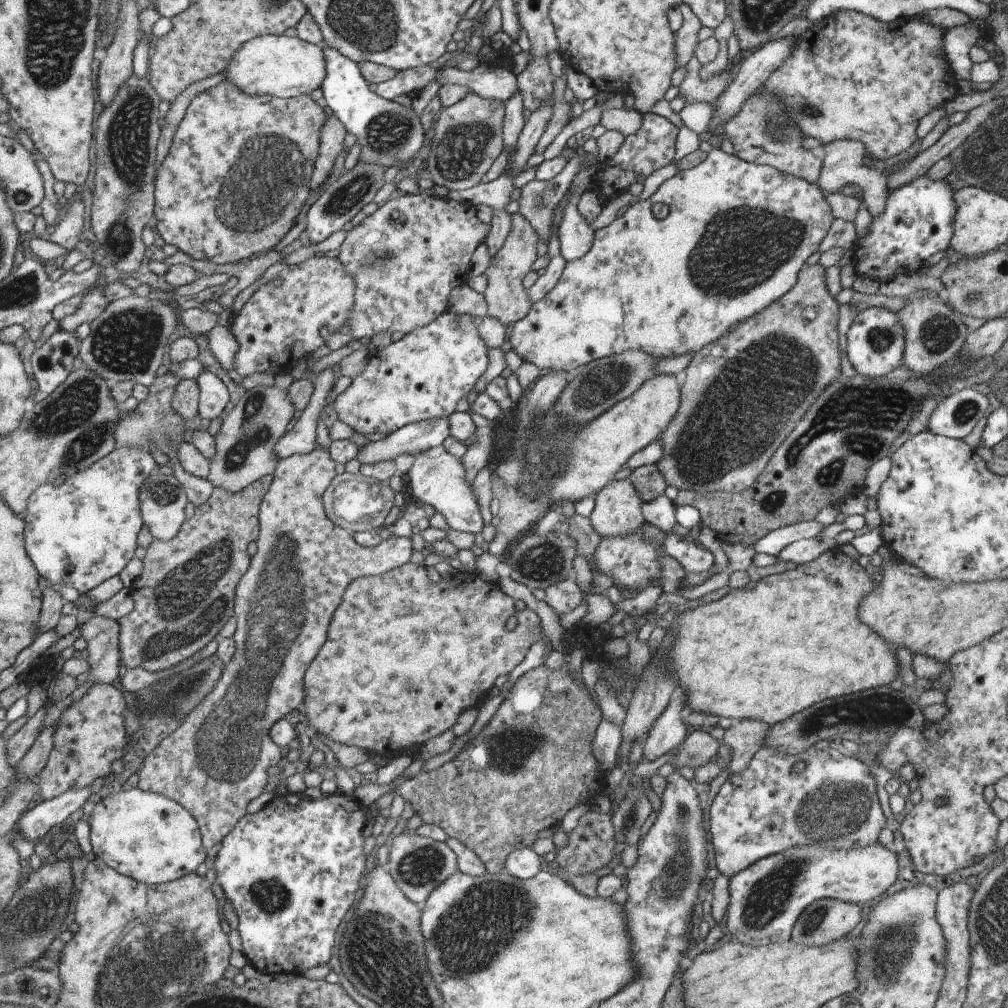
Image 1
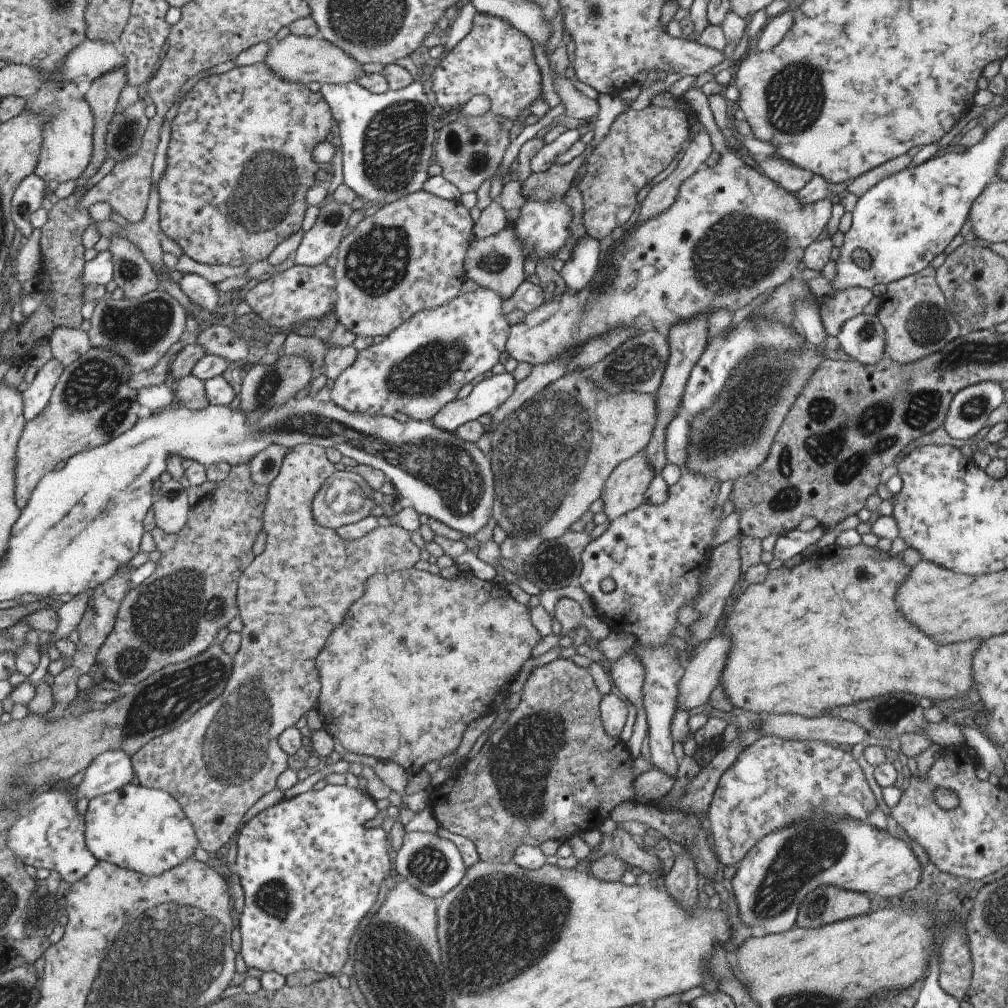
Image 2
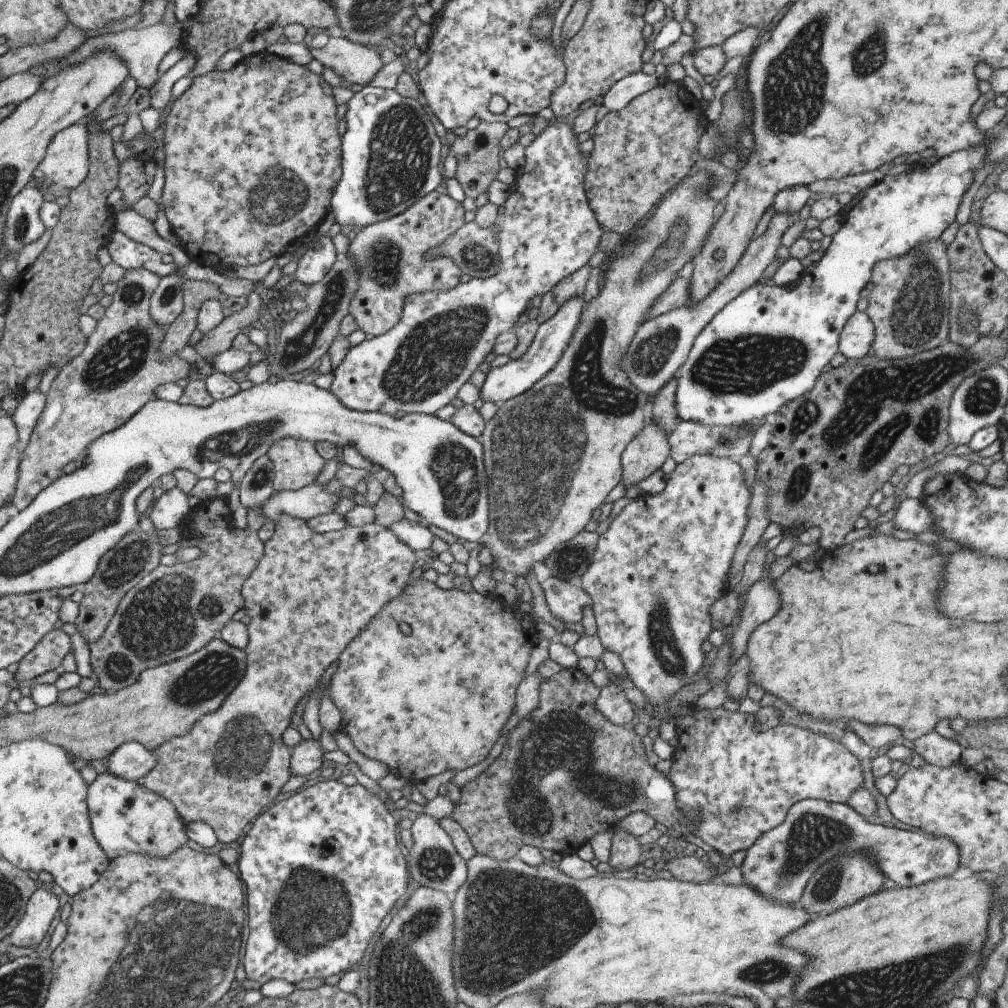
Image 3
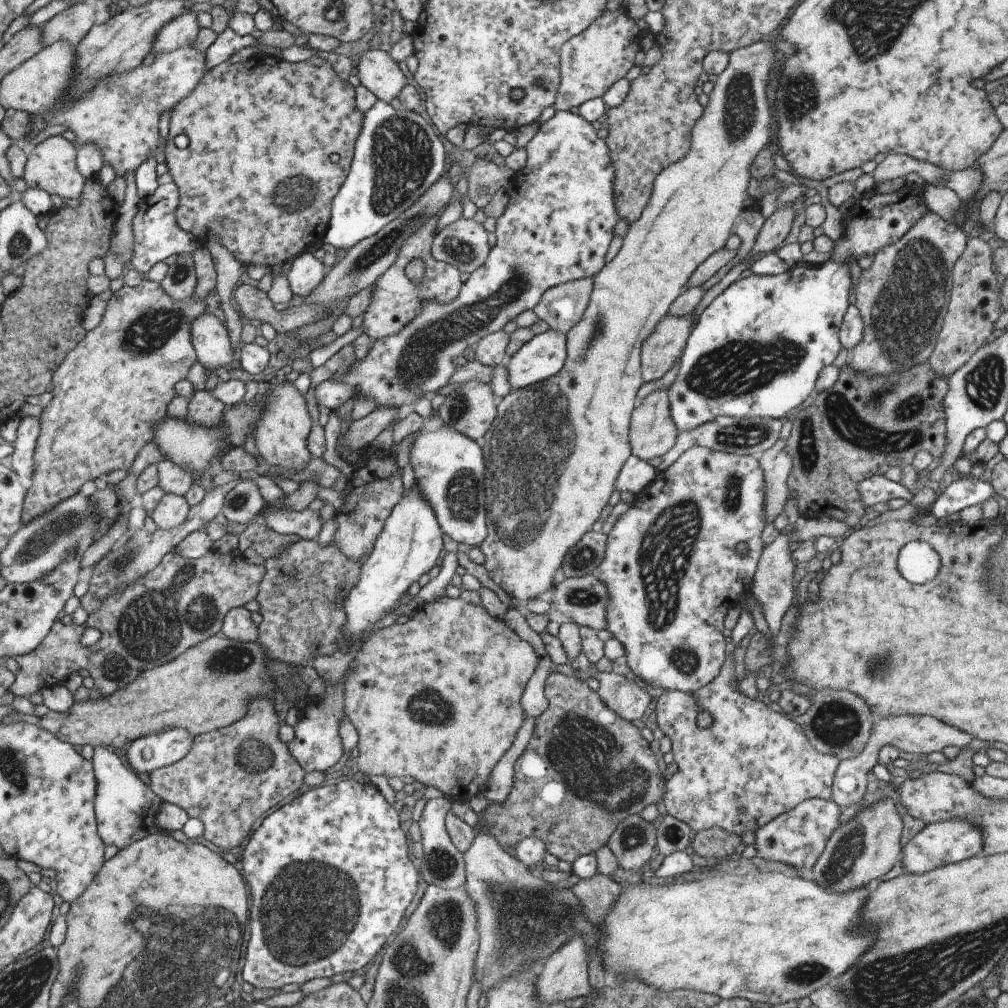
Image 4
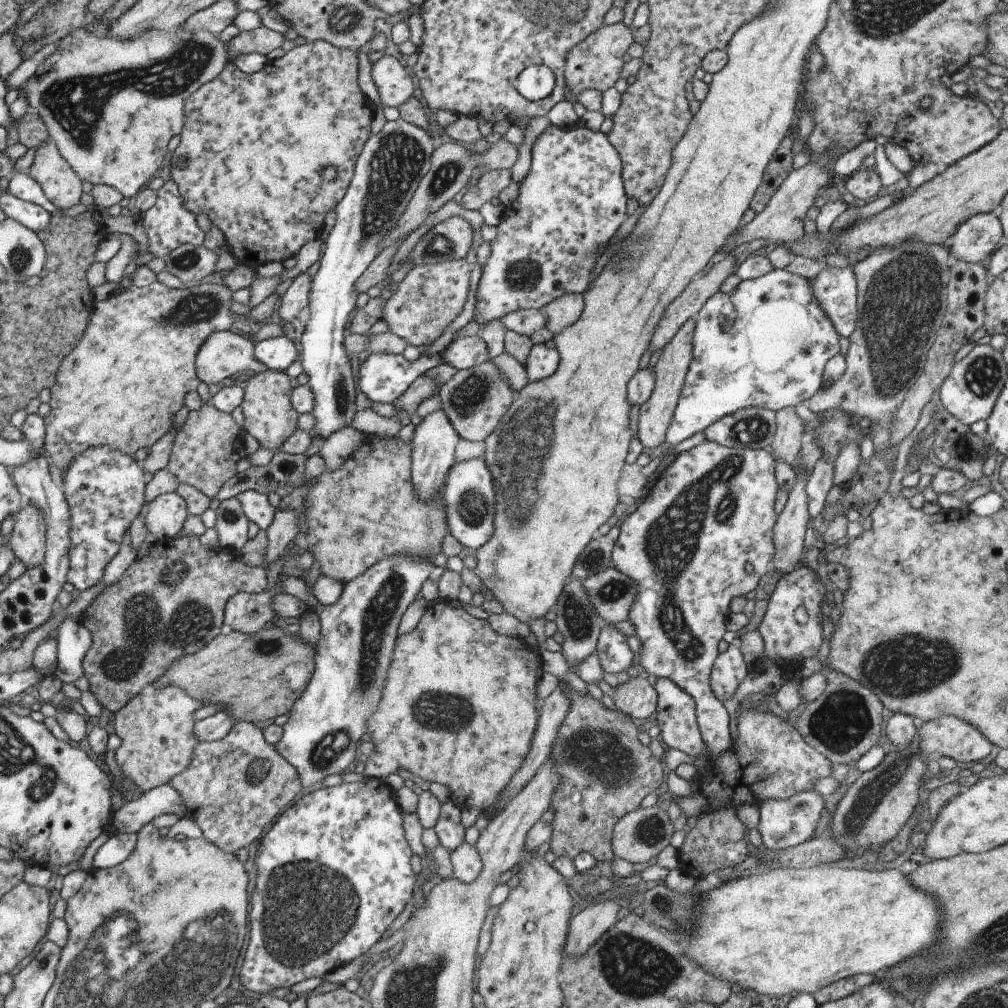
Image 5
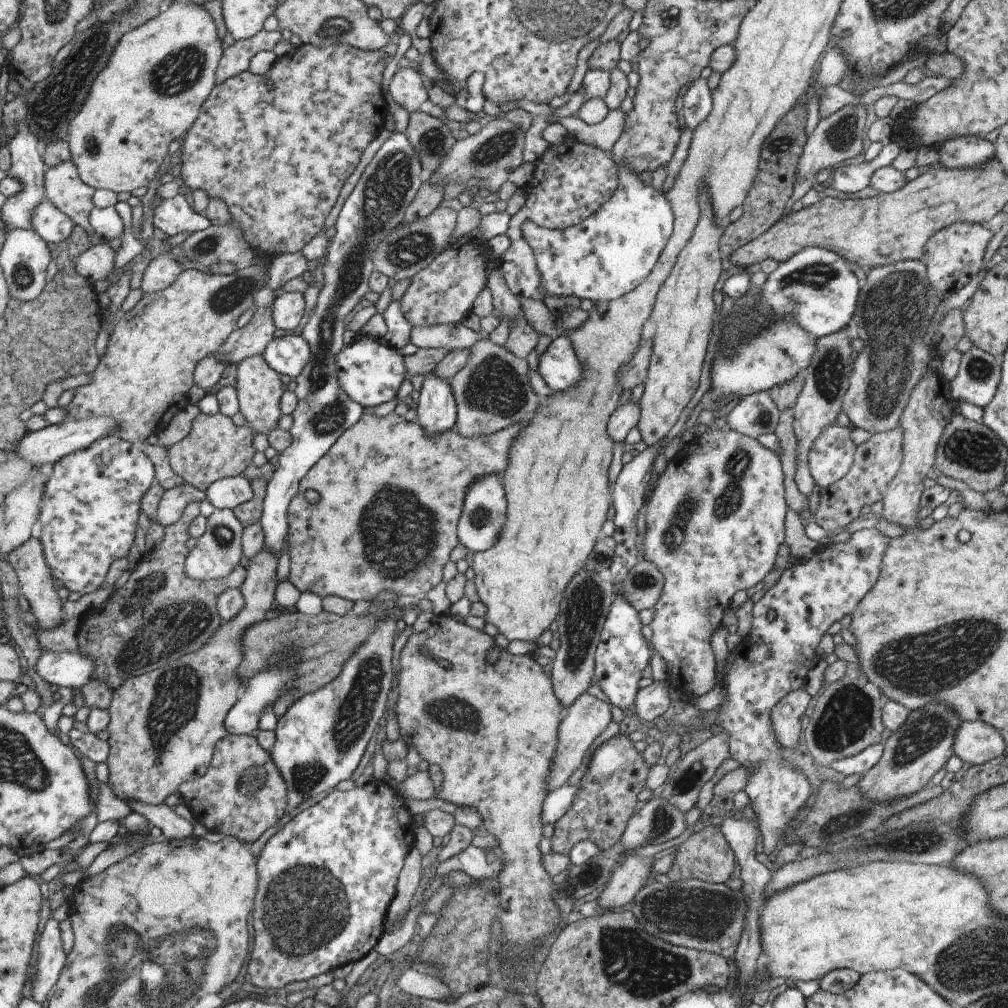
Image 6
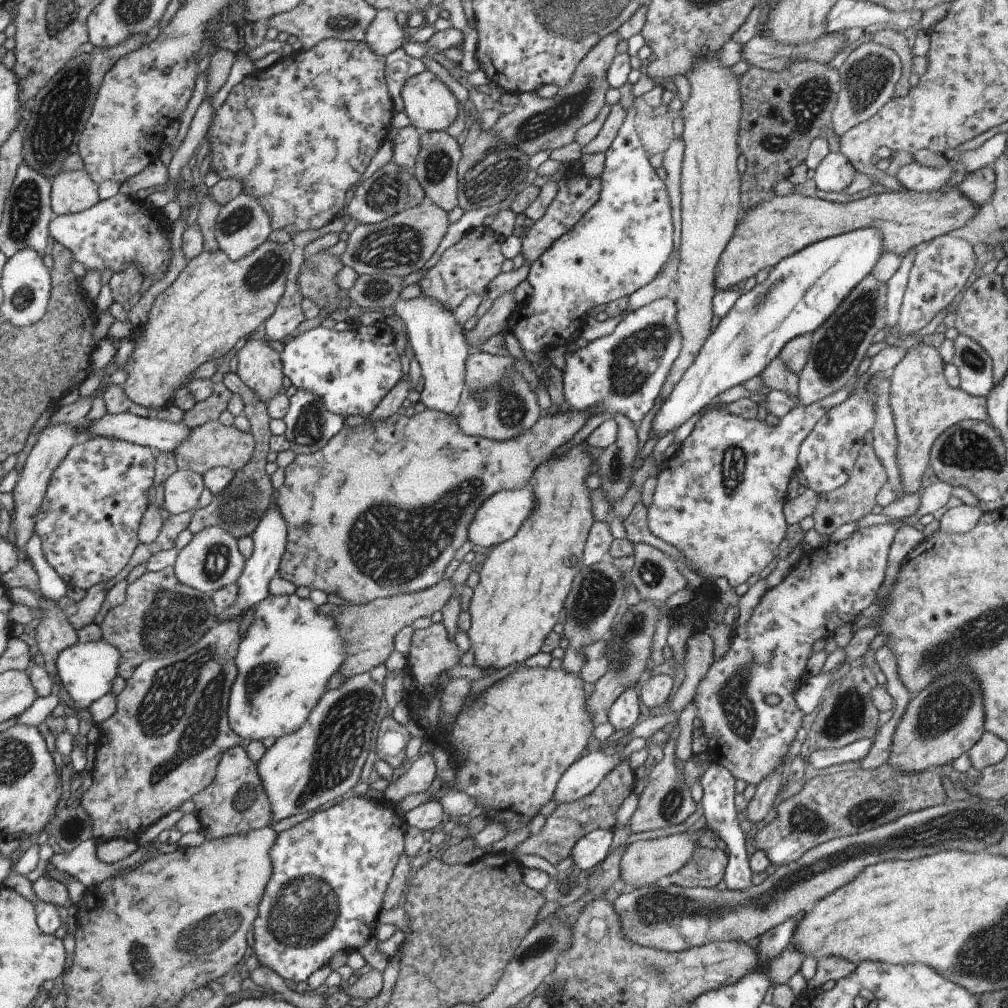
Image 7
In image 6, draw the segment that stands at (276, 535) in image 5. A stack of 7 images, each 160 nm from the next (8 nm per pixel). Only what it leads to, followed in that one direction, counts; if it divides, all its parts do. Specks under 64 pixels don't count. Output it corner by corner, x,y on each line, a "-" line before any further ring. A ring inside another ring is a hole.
263,547
246,566
244,581
238,589
244,598
244,605
231,620
221,620
220,626
210,640
195,652
177,657
175,660
157,664
146,673
127,679
112,692
106,711
109,722
106,726
109,737
106,764
112,793
125,802
125,798
145,804
161,804
163,800
178,790
182,782
192,781
202,775
210,763
214,744
226,734
222,720
225,713
235,704
243,691
236,668
242,659
242,632
256,622
262,621
271,606
276,588
275,568
277,557

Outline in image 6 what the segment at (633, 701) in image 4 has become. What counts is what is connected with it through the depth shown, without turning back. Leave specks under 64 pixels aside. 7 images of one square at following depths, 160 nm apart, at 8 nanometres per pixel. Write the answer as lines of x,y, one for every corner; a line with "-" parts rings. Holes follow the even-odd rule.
653,681
637,689
633,702
634,714
639,720
653,720
662,714
670,701
664,682

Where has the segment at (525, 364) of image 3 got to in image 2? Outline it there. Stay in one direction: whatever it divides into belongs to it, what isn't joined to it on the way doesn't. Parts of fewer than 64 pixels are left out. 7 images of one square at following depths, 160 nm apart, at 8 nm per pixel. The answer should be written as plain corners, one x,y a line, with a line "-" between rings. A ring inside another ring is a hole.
589,235
577,240
575,248
571,250
569,260
563,264
559,275
565,282
567,290
573,294
585,290
587,282
591,280
598,266
599,246
596,239
-
509,372
485,378
473,386
466,398
455,399
443,406
430,419
431,424
437,426
439,430
454,432
457,426
497,410
513,394
515,385
513,374

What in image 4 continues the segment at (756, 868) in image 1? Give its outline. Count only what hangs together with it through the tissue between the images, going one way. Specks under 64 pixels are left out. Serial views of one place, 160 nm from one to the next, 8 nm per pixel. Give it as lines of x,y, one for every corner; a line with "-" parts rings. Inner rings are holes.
816,797
803,800
795,808
771,818
765,826
759,826
754,833
755,856
787,864
795,870
794,876
809,878
814,863
825,849
829,834
839,827
839,812
839,806
832,801
-
966,819
929,823
919,830
900,850
904,873
923,874
946,864
956,863
979,854
982,847
980,829

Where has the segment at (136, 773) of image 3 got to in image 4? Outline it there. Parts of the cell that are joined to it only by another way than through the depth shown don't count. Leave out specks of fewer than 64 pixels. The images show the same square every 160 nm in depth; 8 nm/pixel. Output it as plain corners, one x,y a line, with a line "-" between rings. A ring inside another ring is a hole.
173,728
132,741
125,748
125,758
133,773
149,774
183,758
191,750
191,742
193,736
187,730

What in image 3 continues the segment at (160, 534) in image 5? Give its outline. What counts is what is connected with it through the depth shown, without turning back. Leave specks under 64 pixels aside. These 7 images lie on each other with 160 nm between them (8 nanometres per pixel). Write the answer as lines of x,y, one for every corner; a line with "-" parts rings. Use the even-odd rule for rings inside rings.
175,487
163,492
151,507
148,519
155,530
179,527
189,514
187,495

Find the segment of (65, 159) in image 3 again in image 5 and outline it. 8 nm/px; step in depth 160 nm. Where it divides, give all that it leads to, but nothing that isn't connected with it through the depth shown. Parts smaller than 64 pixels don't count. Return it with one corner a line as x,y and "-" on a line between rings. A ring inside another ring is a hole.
52,141
35,150
29,166
29,176
39,184
45,199
57,209
67,209
79,204
81,177
66,162

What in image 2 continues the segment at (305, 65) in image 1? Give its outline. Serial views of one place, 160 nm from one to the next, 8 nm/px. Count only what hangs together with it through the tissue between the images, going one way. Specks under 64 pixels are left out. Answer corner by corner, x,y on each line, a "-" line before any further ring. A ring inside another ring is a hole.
287,34
283,40
276,42
271,41
271,48
267,58
262,61
267,64
267,68
275,74
279,74
279,78
287,80
287,82
299,82
299,84
309,84
316,82
323,84
345,84
356,80
361,74
358,69
359,62
355,62
355,58
349,54
345,54
343,50
339,50
337,46
333,46
323,40
318,35
313,37
293,36

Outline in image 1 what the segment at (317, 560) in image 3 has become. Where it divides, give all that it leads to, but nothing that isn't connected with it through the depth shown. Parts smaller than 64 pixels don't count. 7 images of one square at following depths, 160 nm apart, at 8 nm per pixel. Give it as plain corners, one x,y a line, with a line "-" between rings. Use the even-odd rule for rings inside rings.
316,445
309,454
295,454
285,459
279,459
276,462
275,469
272,473
273,478
265,496
263,496
258,510
257,521
259,534
257,534
256,540
257,552
250,557
247,571
241,576
234,594
234,616
232,621
235,623
236,628
232,640
236,647
235,653
231,656
227,665
224,666
223,672
213,690
211,690
191,712
187,713
187,716
183,718
183,722
179,727
175,728
171,734
163,738
163,740
143,758
143,766
141,766
140,770
137,770
137,788
139,788
139,790
161,794
178,803
184,810
187,810
188,814
191,814
191,817
197,824
200,842
205,850
221,842
223,838
229,834
229,830
233,829
237,820
246,815
248,803
262,794
263,788
265,788
267,781
270,779
270,776
267,774
267,769
270,766
275,766
280,761
280,748
271,742
268,732
275,722
281,720
281,718
285,718
285,715
291,713
293,710
302,708
301,704
304,701
306,689
306,683
304,682
305,670
313,661
313,658
319,653
321,646
323,646
331,618
337,606
339,606
343,592
345,592
347,586
359,577
366,575
379,576
389,570
399,568
399,566
409,563
409,557
413,552
410,538
389,538
383,539
377,546
360,546
351,538
351,533
329,522
329,518
327,518
325,512
323,512
321,494
325,492
325,488
327,488
331,480
336,476
334,468
335,464
329,457
329,452
320,445

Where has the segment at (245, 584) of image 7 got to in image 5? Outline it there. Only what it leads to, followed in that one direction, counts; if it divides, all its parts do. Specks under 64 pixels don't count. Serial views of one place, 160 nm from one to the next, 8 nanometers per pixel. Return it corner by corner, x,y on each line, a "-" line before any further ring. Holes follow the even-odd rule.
400,119
385,122
381,131
377,132
375,136
369,136
363,144
343,198
334,207
335,224
324,241
325,250
318,260
319,267
311,278
311,286
309,286
309,298
307,298
309,318
307,322
303,323
303,332
300,337
301,350
298,353
298,358
301,361
301,372
306,376
305,385
309,386
309,392
313,394
311,396
313,406
311,406
309,413
315,419
315,424
307,430
311,443
312,441
316,442
316,438
325,442
332,433
349,426
355,412
357,412
355,384
351,366
347,362
345,346
343,346
347,316
355,308
355,301
359,294
354,290
353,284
375,258
379,242
385,240
389,230
395,227
409,200
413,197
419,182
421,182
421,178
427,175
429,158
435,150
433,143
432,137
423,128
419,130
417,126

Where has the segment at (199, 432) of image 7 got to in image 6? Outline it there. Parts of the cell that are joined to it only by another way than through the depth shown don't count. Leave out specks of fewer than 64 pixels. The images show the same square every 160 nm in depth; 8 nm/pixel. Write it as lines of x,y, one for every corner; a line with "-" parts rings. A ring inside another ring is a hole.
219,411
212,415
199,413
192,420
187,435
172,447
168,448
168,463
171,470
197,490
204,491
216,480
234,477
251,465
254,454
251,440
254,434
247,426
238,427
229,417

